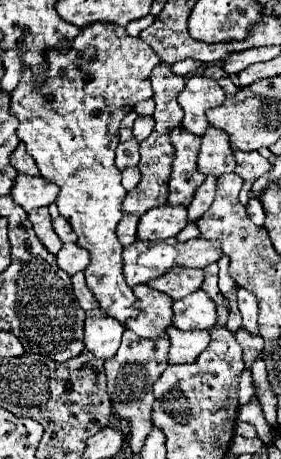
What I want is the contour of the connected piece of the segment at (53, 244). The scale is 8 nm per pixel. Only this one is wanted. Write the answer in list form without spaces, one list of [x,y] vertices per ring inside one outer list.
[[[43,207],[41,211],[31,211],[29,213],[29,221],[33,223],[33,229],[35,229],[35,235],[41,239],[41,243],[53,253],[57,255],[57,251],[61,249],[61,239],[57,237],[55,229],[53,229],[53,223],[51,223],[51,217],[49,217],[49,211],[47,207]]]

